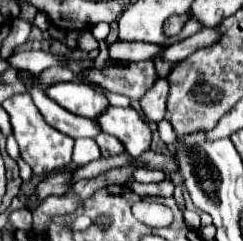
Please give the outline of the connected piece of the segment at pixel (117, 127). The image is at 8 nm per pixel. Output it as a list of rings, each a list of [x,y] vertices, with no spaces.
[[[112,107],[98,121],[102,131],[118,137],[132,157],[144,153],[144,149],[150,147],[152,129],[146,117],[138,113],[134,107],[128,107],[128,109]]]

